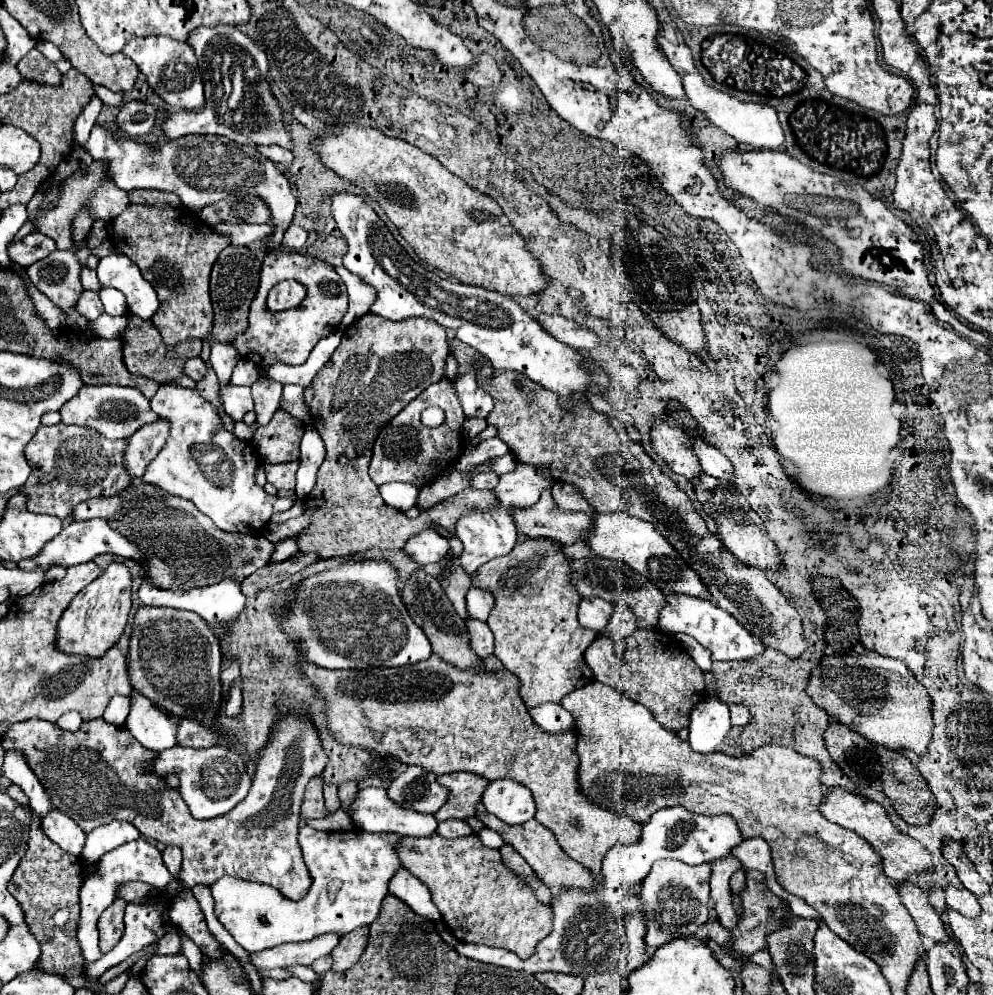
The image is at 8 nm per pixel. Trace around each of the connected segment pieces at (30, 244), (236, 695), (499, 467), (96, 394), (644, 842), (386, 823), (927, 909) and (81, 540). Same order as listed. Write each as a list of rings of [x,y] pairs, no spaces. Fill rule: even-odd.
[[[32,232],[18,242],[12,240],[8,244],[8,256],[12,262],[16,262],[20,266],[30,266],[32,262],[54,252],[54,248],[56,248],[56,244],[50,238],[46,238],[40,232]]]
[[[232,686],[230,698],[228,698],[226,708],[224,708],[225,715],[238,716],[240,714],[240,706],[242,706],[242,690],[240,690],[240,686]]]
[[[507,454],[493,459],[492,472],[496,474],[505,474],[512,472],[517,465],[514,455]]]
[[[82,386],[82,390],[60,408],[60,414],[64,424],[76,424],[76,426],[98,430],[102,436],[110,440],[118,440],[118,438],[126,440],[138,428],[158,420],[158,416],[152,412],[148,402],[150,400],[142,396],[142,392],[126,386]]]
[[[662,808],[642,828],[642,836],[636,844],[624,846],[616,844],[602,862],[604,884],[598,890],[586,894],[582,890],[562,892],[552,902],[552,932],[538,942],[536,952],[522,960],[514,952],[502,948],[490,948],[484,944],[460,942],[456,952],[486,964],[502,966],[510,970],[524,970],[530,974],[536,972],[564,972],[564,974],[598,974],[612,972],[618,964],[618,950],[626,944],[624,936],[624,918],[620,912],[620,898],[626,894],[636,894],[636,886],[642,884],[652,864],[660,858],[672,858],[686,862],[690,866],[704,864],[716,858],[724,858],[732,852],[734,846],[742,842],[740,830],[730,816],[704,816],[694,814],[686,808]]]
[[[370,786],[358,792],[356,800],[352,802],[352,812],[356,824],[366,832],[394,832],[402,836],[430,836],[438,828],[438,820],[434,814],[422,814],[416,810],[406,810],[392,802],[392,798],[386,794],[386,788],[382,786]]]
[[[904,882],[898,886],[900,890],[900,898],[904,902],[904,906],[908,908],[912,920],[918,926],[918,932],[926,938],[932,938],[934,942],[950,942],[950,934],[946,932],[944,922],[940,920],[938,912],[930,906],[928,902],[928,894],[918,888],[914,882]]]
[[[94,518],[94,520],[84,520],[84,522],[68,522],[62,528],[62,532],[42,548],[42,552],[36,558],[18,562],[18,568],[34,570],[36,566],[42,566],[46,570],[48,566],[54,566],[54,564],[68,568],[74,564],[88,562],[98,554],[116,554],[116,556],[134,560],[138,566],[146,566],[146,554],[142,554],[142,550],[138,550],[138,546],[134,546],[134,542],[130,542],[122,534],[118,534],[118,530],[114,530],[108,522],[104,522],[104,518]]]

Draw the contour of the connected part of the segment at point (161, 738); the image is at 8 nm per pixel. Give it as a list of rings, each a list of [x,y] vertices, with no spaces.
[[[134,696],[134,706],[126,720],[126,728],[142,746],[150,750],[162,752],[176,746],[178,720],[144,696]]]

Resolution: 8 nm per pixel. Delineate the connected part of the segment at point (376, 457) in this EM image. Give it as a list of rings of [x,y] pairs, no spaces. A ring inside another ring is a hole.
[[[442,378],[440,382],[428,386],[414,402],[410,402],[410,406],[406,406],[406,410],[400,410],[390,420],[390,426],[386,426],[386,430],[382,430],[382,434],[376,438],[376,444],[372,450],[372,462],[370,462],[370,478],[374,480],[374,484],[382,486],[394,480],[412,482],[416,476],[422,476],[424,468],[428,468],[436,460],[446,464],[458,462],[462,454],[462,446],[464,446],[464,436],[460,434],[464,418],[466,416],[454,394],[452,382]],[[428,406],[438,406],[444,410],[446,420],[442,426],[428,428],[422,424],[420,416]]]

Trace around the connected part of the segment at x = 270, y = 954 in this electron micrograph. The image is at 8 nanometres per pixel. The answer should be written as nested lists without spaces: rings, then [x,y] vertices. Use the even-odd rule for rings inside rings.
[[[328,932],[328,934],[320,934],[318,938],[312,938],[308,942],[292,942],[292,944],[280,944],[276,948],[258,952],[258,954],[250,954],[252,964],[258,970],[266,970],[266,968],[278,968],[278,966],[310,966],[316,958],[326,956],[334,950],[334,946],[340,942],[342,934],[336,932]]]

